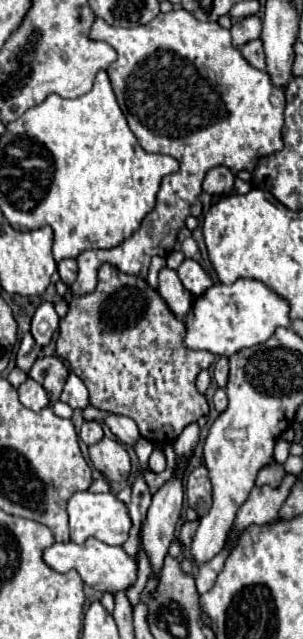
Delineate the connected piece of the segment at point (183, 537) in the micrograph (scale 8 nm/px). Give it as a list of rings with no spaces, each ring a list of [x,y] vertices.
[[[199,521],[183,523],[181,533],[179,533],[179,541],[185,545],[185,547],[183,547],[183,555],[185,555],[185,557],[189,557],[189,559],[191,559],[191,555],[187,555],[187,553],[189,553],[189,541],[193,539],[193,533],[197,531],[197,525],[199,525]]]

